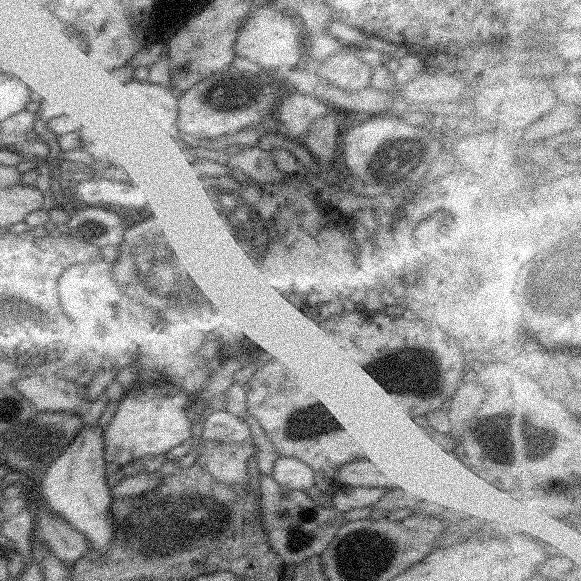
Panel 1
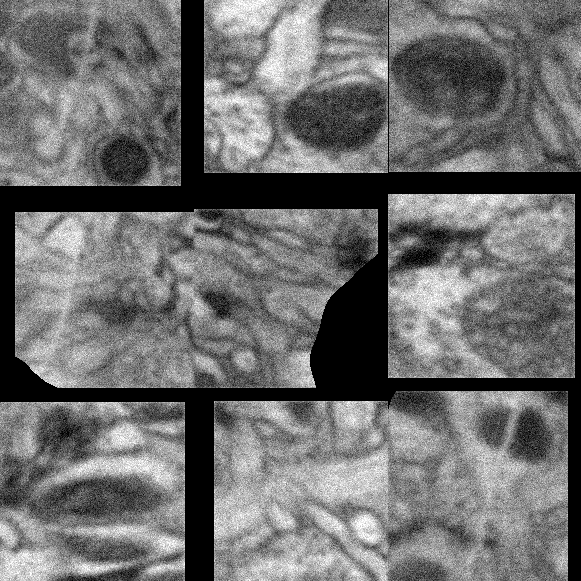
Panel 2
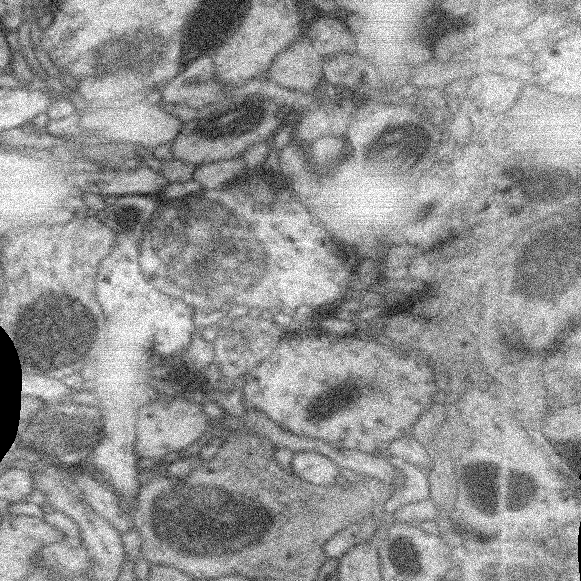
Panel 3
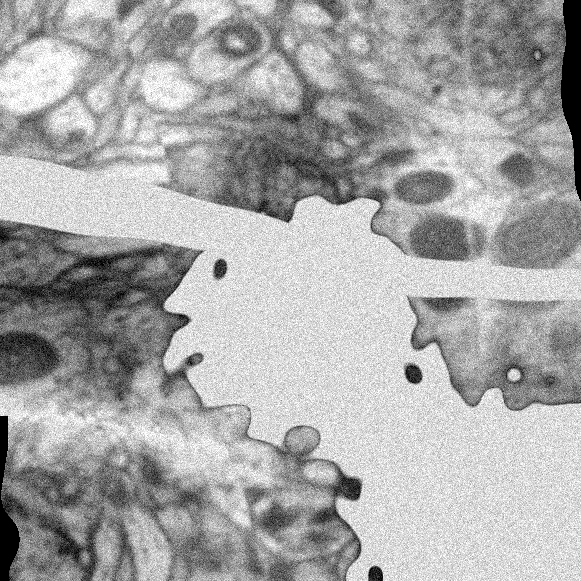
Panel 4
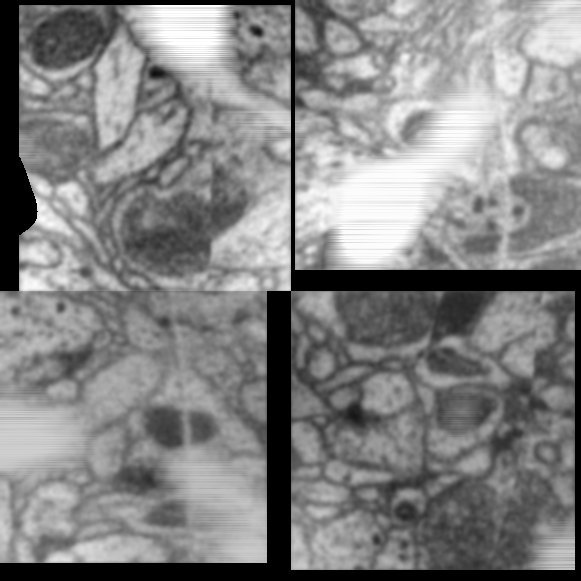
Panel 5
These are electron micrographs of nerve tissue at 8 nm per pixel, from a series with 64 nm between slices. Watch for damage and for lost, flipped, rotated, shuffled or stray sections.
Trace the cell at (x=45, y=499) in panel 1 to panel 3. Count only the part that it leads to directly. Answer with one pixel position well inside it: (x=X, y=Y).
(x=114, y=458)

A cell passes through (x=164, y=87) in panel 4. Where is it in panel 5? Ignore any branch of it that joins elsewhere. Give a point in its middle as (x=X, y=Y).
(x=384, y=394)

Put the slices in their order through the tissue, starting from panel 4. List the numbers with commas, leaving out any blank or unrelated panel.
4, 1, 3, 2, 5

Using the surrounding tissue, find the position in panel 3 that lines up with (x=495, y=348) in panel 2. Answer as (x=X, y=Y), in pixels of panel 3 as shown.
(x=233, y=226)

